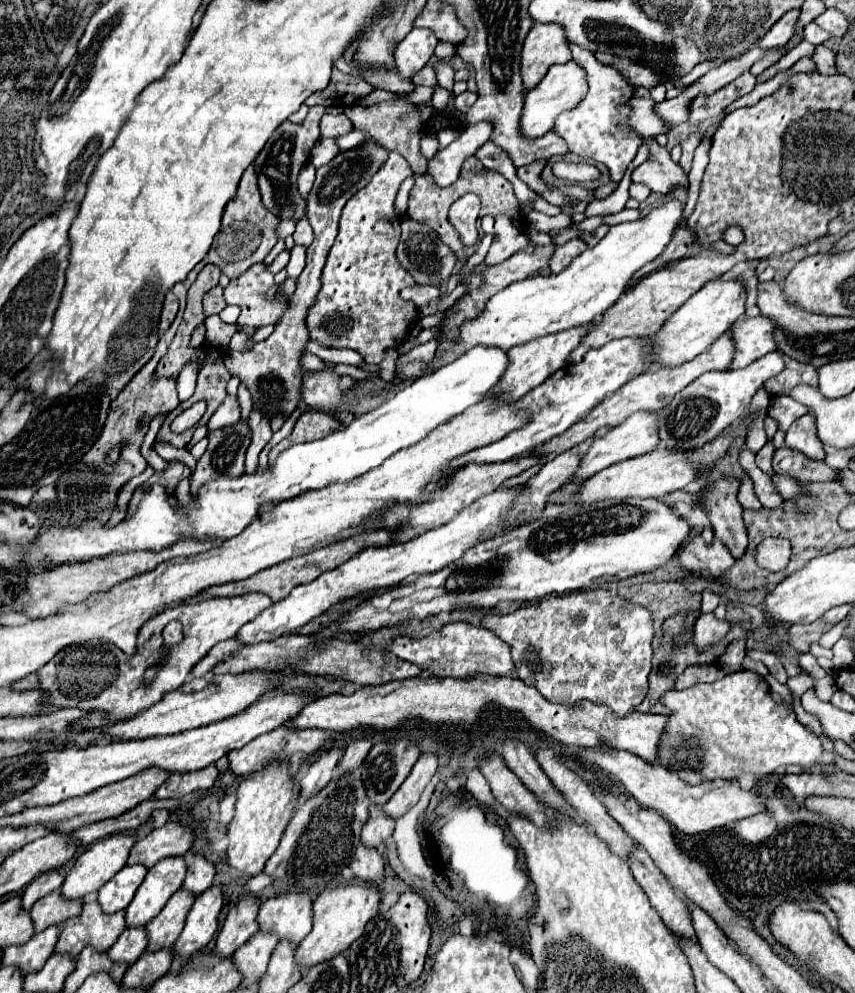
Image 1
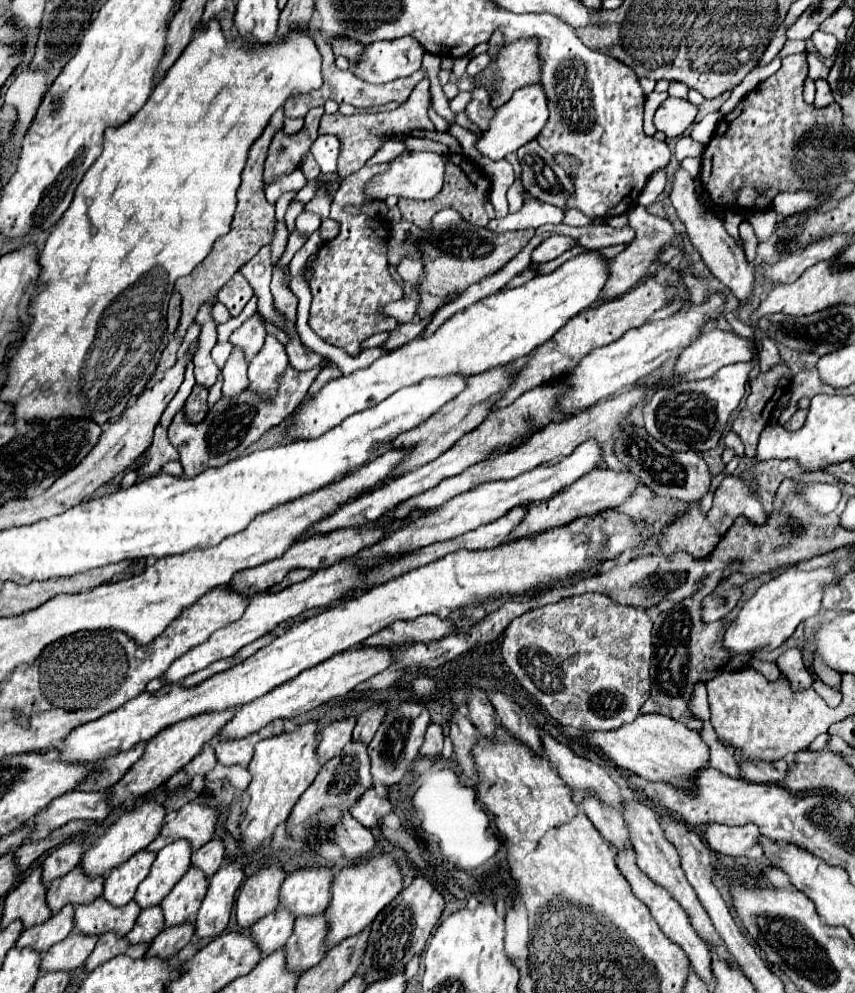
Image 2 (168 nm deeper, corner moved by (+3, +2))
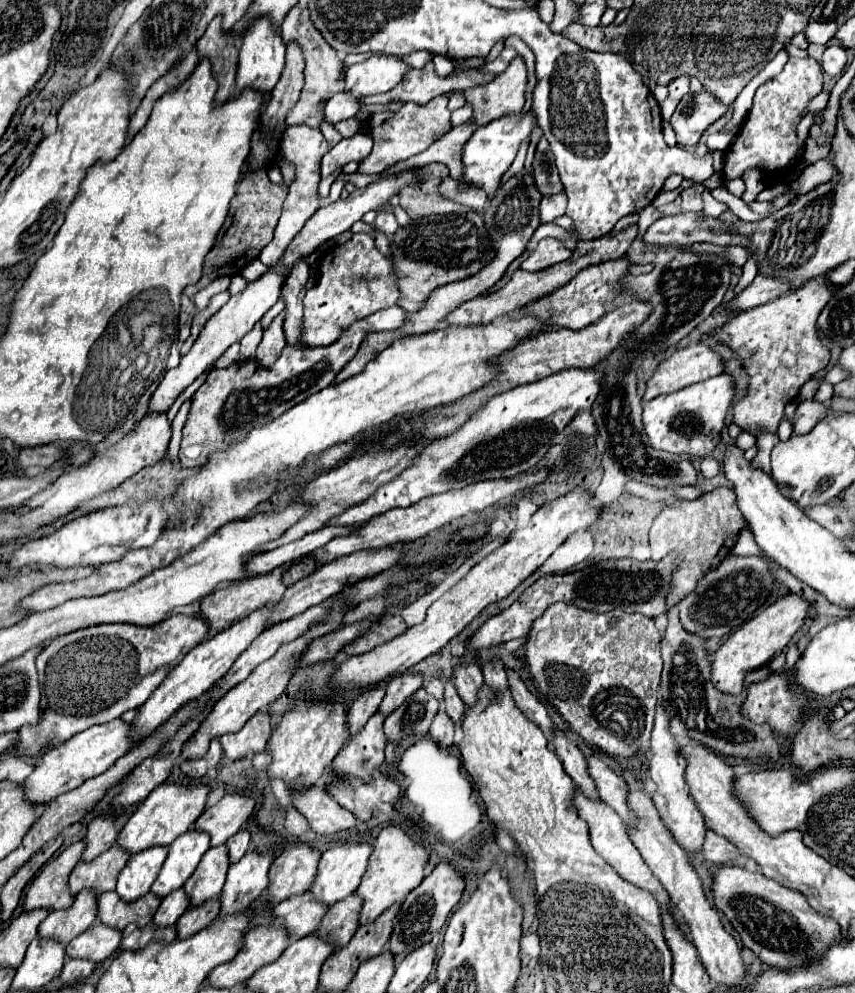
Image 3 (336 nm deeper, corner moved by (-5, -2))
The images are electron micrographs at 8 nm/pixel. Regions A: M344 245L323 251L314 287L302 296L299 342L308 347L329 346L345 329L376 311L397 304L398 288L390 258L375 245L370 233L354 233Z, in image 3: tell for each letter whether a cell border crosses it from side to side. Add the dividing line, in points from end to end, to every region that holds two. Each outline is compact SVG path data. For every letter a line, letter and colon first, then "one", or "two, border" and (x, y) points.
A: one

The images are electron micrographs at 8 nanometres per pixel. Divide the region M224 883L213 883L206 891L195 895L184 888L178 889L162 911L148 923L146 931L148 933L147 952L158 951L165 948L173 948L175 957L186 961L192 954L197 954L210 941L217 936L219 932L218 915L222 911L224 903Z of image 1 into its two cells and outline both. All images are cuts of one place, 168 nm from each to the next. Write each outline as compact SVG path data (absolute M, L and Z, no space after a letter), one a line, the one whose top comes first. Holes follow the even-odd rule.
M213 883L206 891L196 896L192 910L189 910L184 930L175 941L173 952L175 957L186 961L192 954L197 954L219 932L218 915L224 903L224 883Z
M184 888L178 889L162 911L145 925L149 938L147 952L173 948L184 930L188 912L192 910L196 896Z

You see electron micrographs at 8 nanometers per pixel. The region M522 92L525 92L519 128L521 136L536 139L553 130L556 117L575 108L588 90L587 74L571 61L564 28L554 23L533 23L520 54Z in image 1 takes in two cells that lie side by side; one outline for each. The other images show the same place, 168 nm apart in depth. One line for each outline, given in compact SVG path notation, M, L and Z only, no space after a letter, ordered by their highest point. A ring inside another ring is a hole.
M533 23L520 54L522 92L530 91L546 76L549 67L571 60L564 28L554 23Z
M570 60L563 64L549 67L546 76L541 79L540 83L533 86L530 91L525 92L519 121L521 136L529 137L529 139L543 137L546 133L553 130L556 117L575 108L580 101L584 100L587 90L587 74L576 62Z

